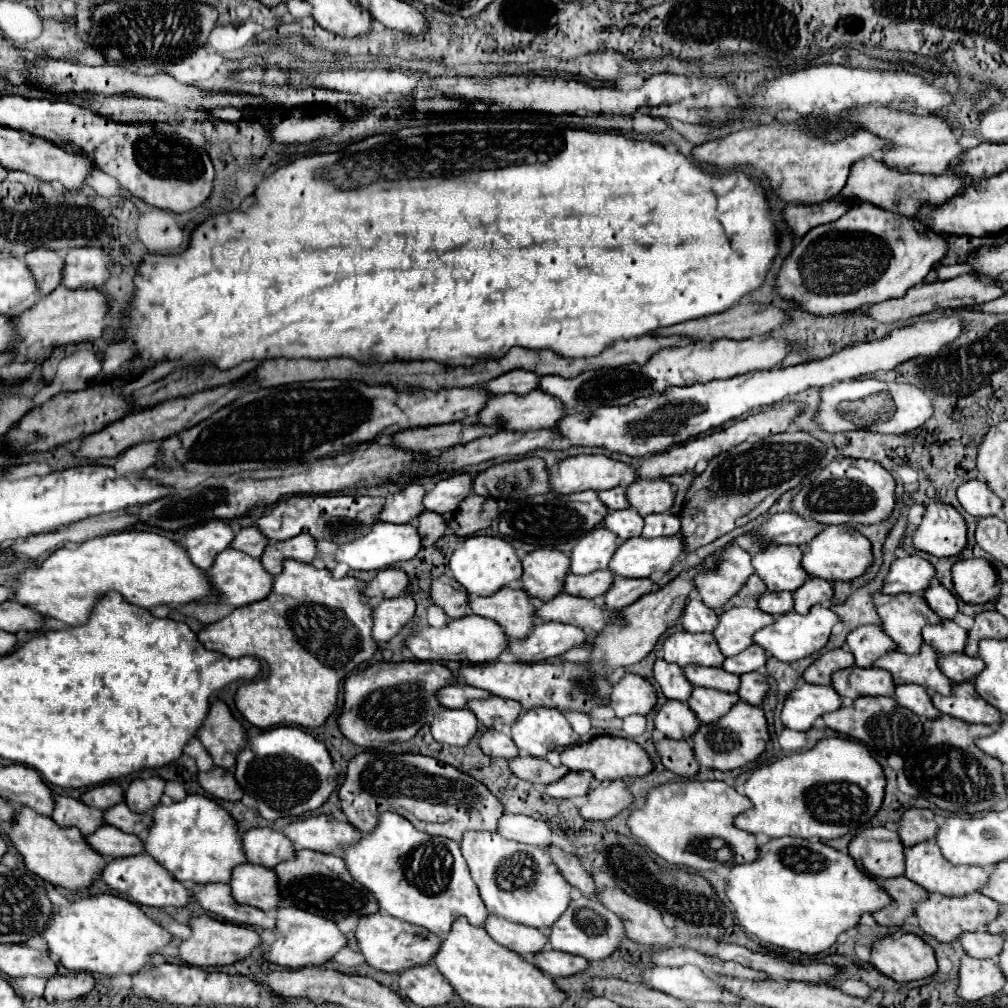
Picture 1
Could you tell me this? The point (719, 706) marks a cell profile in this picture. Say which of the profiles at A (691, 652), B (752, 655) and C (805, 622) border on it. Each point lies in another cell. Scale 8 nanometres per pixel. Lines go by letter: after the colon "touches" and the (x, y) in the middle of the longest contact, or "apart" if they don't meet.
A: apart
B: apart
C: apart

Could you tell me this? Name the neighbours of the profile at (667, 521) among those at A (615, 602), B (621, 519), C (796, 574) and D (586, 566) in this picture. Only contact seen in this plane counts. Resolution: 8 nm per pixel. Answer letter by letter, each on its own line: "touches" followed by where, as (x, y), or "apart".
A: apart
B: touches (643, 526)
C: apart
D: apart

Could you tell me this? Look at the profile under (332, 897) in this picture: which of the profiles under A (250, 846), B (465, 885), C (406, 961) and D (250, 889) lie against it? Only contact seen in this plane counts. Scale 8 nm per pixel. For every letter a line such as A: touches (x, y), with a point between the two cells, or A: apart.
A: touches (286, 859)
B: touches (360, 883)
C: touches (369, 914)
D: touches (277, 886)

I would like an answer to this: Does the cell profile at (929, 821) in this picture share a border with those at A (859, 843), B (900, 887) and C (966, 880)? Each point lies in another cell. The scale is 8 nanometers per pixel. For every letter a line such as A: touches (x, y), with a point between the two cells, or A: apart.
A: touches (900, 839)
B: apart
C: touches (919, 842)

